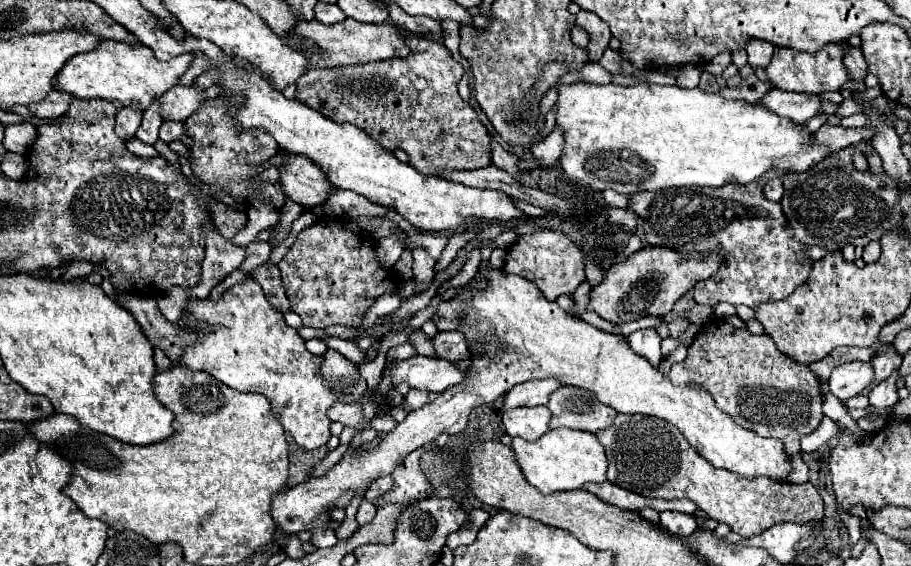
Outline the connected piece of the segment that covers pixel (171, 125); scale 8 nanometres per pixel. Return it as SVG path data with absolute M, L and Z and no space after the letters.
M162 122L160 126L160 140L164 140L166 144L174 142L174 140L182 140L186 136L186 128L182 122Z

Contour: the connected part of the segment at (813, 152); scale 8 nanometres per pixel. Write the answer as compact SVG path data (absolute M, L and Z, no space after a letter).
M564 84L558 90L558 126L564 130L564 150L560 156L562 170L594 190L612 188L622 194L644 190L662 190L678 186L712 186L726 182L748 184L764 176L772 168L782 172L808 172L814 164L830 156L830 148L814 142L814 134L794 120L776 116L772 110L748 104L746 100L726 100L718 92L702 92L700 88L680 86L616 86L616 84Z

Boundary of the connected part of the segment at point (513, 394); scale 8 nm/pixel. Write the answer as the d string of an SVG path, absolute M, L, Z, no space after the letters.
M544 378L544 380L530 380L514 386L504 400L504 408L520 408L520 406L542 406L548 404L550 394L556 392L562 382L556 378Z

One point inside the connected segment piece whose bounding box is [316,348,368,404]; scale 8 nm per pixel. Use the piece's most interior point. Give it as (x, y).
(343, 376)

